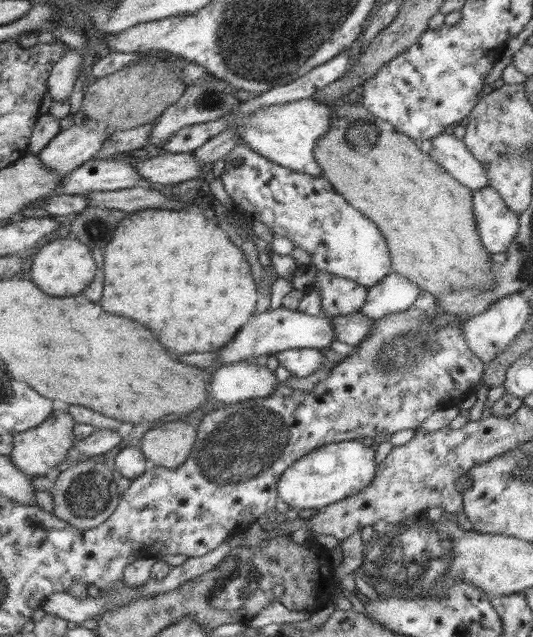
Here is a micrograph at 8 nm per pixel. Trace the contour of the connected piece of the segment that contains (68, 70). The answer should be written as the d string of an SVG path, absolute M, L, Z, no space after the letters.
M68 49L66 54L53 66L48 79L48 91L54 102L65 102L75 87L75 81L81 71L83 56L73 49Z

